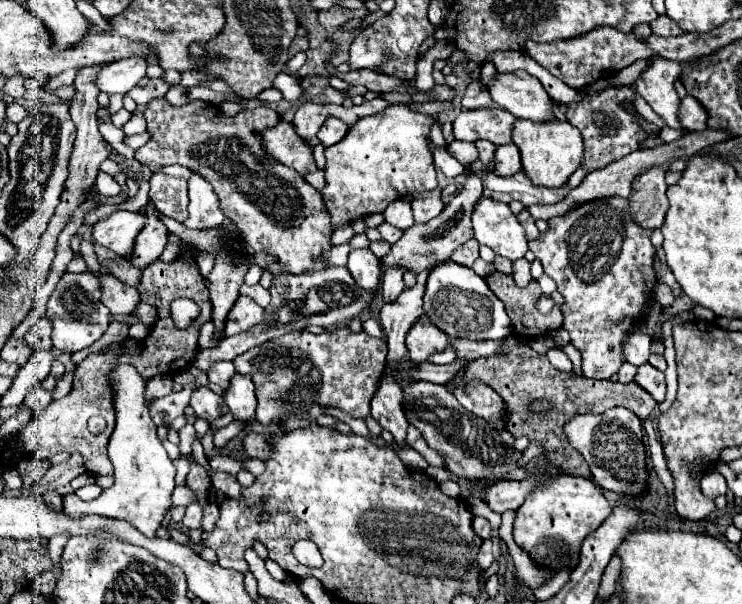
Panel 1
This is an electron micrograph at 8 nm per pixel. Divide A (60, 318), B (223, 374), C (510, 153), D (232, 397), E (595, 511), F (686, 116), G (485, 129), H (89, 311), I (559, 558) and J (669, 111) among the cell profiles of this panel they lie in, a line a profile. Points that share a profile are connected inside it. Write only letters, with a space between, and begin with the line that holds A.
A H
B
C
D
E I
F
G
J

